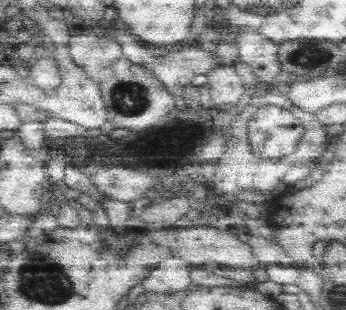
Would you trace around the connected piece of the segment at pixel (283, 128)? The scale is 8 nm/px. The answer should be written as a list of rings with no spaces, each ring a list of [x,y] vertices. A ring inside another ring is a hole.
[[[267,105],[256,110],[251,123],[249,124],[249,139],[255,147],[255,153],[263,157],[287,156],[295,150],[295,144],[303,136],[303,128],[297,122],[297,118],[291,114],[291,111],[280,106]]]

